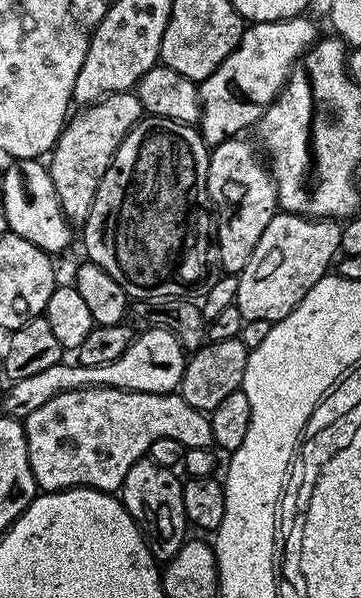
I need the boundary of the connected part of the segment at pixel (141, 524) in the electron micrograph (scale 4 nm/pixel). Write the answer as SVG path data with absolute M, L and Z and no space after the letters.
M149 458L135 462L132 470L124 478L120 489L122 505L132 514L148 550L159 562L168 562L182 549L188 539L188 521L184 514L182 497L183 481L178 480L178 472L173 468L162 468Z

